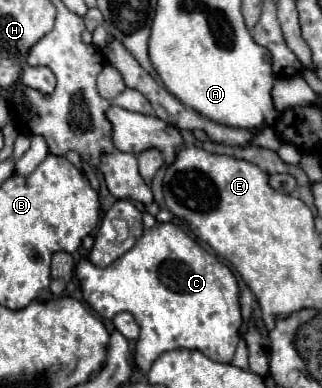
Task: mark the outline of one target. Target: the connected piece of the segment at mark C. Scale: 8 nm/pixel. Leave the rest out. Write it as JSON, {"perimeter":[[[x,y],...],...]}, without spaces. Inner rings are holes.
{"perimeter":[[[175,224],[145,230],[139,242],[113,264],[99,268],[81,258],[75,266],[83,300],[103,318],[131,312],[141,326],[135,362],[147,372],[159,354],[175,348],[199,350],[215,362],[231,362],[241,326],[239,288],[231,270]]]}

